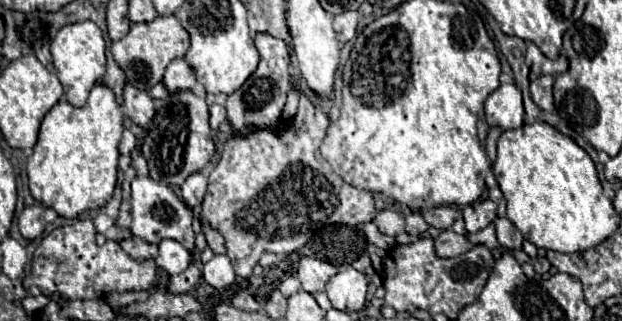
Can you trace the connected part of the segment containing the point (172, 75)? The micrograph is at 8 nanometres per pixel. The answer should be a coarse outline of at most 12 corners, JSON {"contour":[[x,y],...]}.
{"contour":[[180,57],[168,65],[162,81],[168,91],[196,85],[194,69]]}

